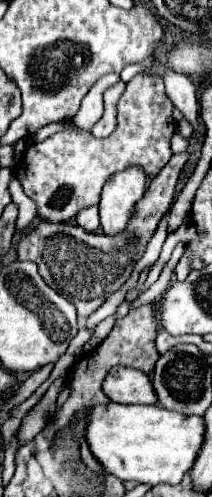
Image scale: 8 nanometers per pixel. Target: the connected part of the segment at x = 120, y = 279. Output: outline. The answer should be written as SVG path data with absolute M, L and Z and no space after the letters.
M188 151L172 155L172 159L162 167L162 171L152 179L146 195L138 201L138 215L130 219L126 231L116 237L106 237L102 233L88 233L78 225L70 223L40 223L28 235L24 235L18 243L18 259L34 261L38 265L40 275L46 279L54 291L66 295L70 303L78 309L78 319L86 319L92 315L120 285L130 277L136 261L142 257L146 243L154 235L158 221L168 211L180 171L188 163Z

